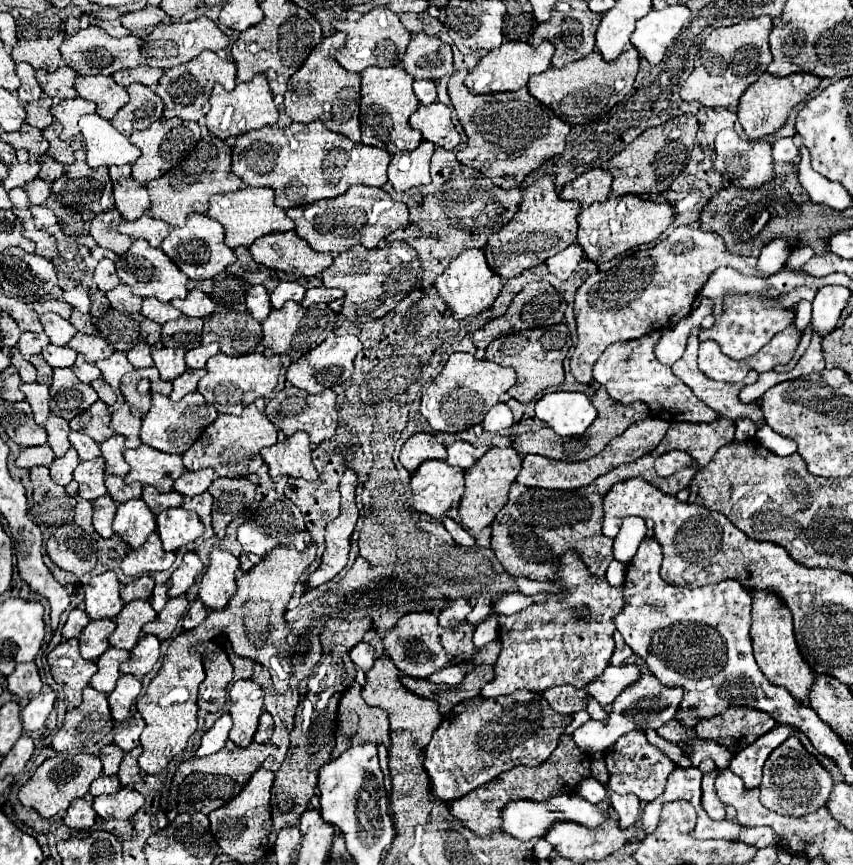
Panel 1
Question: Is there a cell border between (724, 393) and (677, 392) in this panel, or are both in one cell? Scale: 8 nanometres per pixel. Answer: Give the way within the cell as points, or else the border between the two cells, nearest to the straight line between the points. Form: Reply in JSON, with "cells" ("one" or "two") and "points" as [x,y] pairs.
{"cells":"two","points":[[672,367],[679,381],[686,384],[694,392],[695,397],[699,398],[699,401],[705,402],[712,410],[718,412],[719,417]]}

